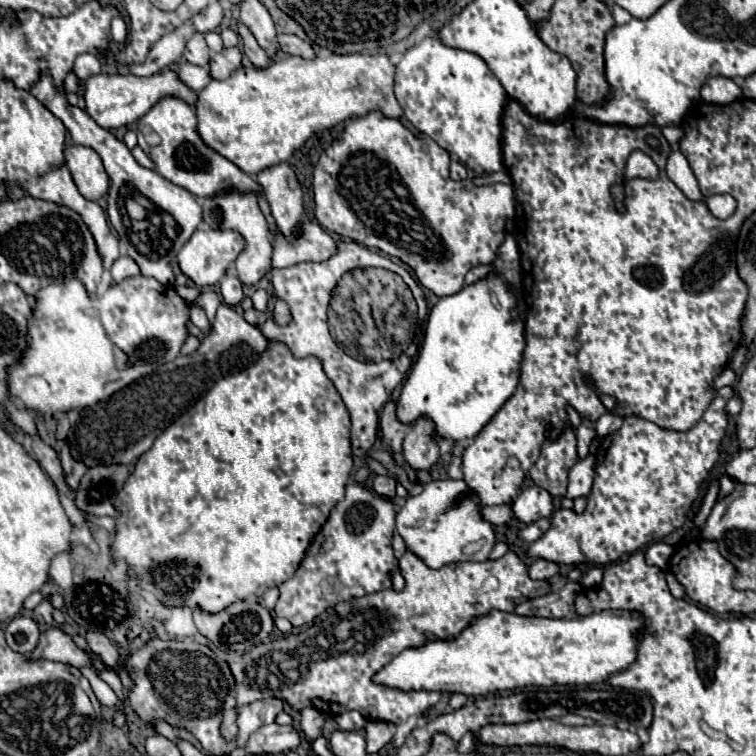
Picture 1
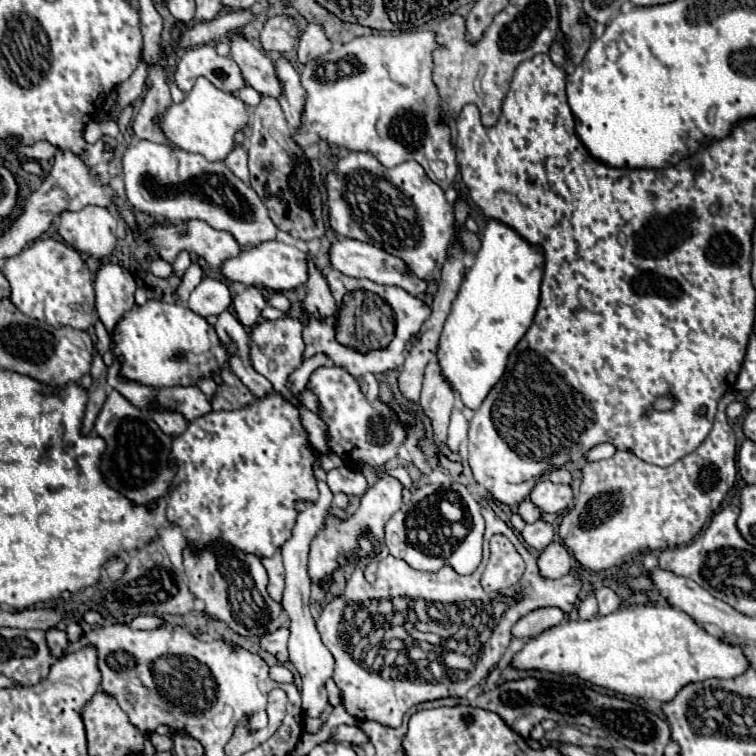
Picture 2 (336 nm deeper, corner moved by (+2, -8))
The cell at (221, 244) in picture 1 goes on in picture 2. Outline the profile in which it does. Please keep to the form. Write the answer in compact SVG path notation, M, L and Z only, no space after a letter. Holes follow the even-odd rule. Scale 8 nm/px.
M267 241L263 245L243 249L239 257L225 261L221 271L229 281L265 287L265 289L277 291L277 293L293 291L293 289L305 285L305 281L309 279L309 275L307 275L307 253L293 247L293 245L285 245L281 241Z

